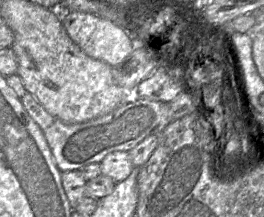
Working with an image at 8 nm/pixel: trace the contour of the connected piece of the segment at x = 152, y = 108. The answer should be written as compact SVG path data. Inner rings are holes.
M29 92L20 100L27 113L42 130L61 172L80 170L90 163L100 163L111 152L130 151L147 136L161 133L171 122L168 103L133 95L106 115L73 124L65 123L49 114Z

